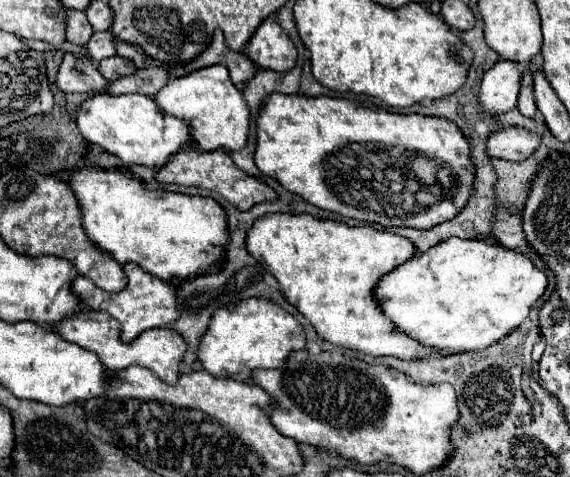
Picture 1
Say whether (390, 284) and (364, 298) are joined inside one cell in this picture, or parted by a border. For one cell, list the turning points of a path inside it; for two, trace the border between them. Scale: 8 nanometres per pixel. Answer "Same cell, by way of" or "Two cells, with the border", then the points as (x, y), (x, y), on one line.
Two cells, with the border (418, 256), (386, 274), (378, 282), (375, 289), (376, 298), (380, 301), (382, 310), (391, 321), (394, 321), (394, 324), (398, 325)

